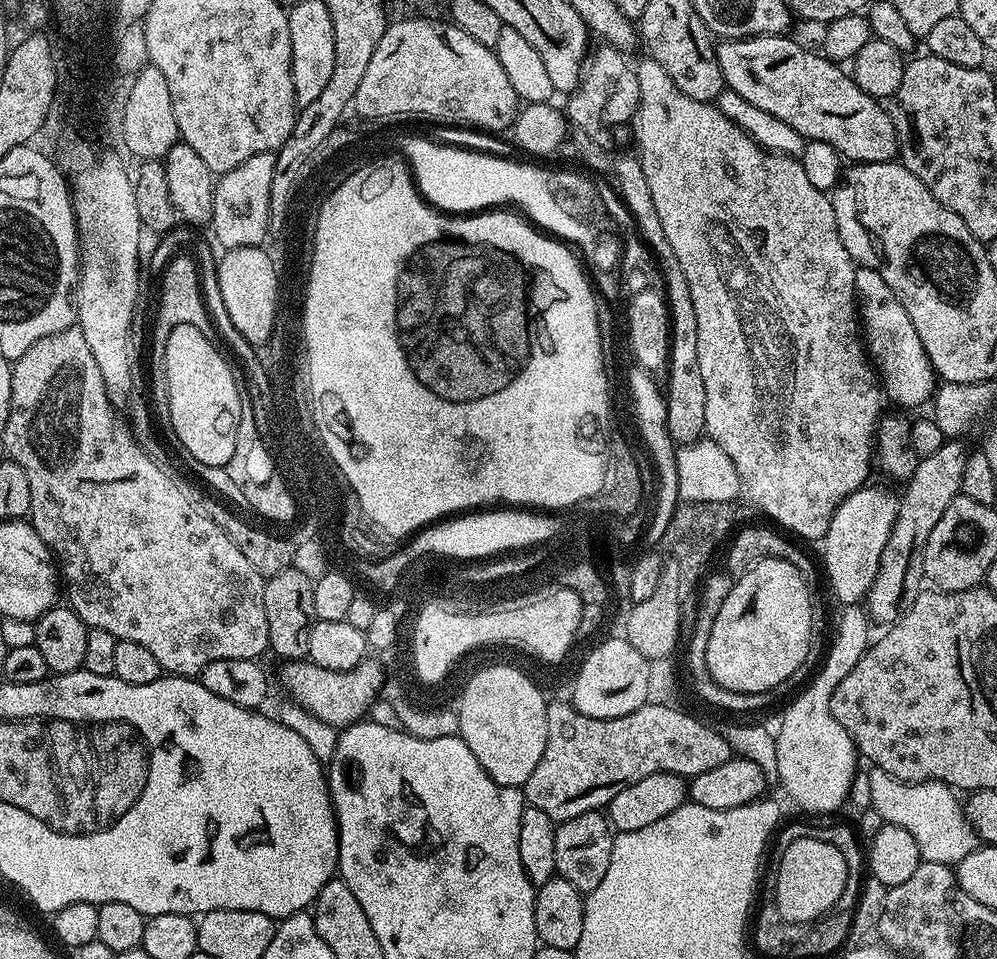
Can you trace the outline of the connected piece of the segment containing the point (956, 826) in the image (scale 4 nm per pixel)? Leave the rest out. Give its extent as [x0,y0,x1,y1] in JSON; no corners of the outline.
[851,768,978,866]

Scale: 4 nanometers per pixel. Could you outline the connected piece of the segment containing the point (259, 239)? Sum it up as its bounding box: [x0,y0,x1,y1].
[210,153,276,249]

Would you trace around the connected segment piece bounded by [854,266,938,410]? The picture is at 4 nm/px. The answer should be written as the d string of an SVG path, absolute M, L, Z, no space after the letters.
M857 267L854 286L862 340L878 373L883 395L891 403L893 400L900 410L927 405L938 387L938 377L926 354L926 346L922 346L922 338L918 338L918 330L914 330L914 322L910 322L910 314L902 310L902 302L898 302L894 290L886 286L878 270Z

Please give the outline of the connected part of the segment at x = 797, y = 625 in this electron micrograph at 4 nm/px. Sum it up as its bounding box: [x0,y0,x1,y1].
[706,558,812,692]

